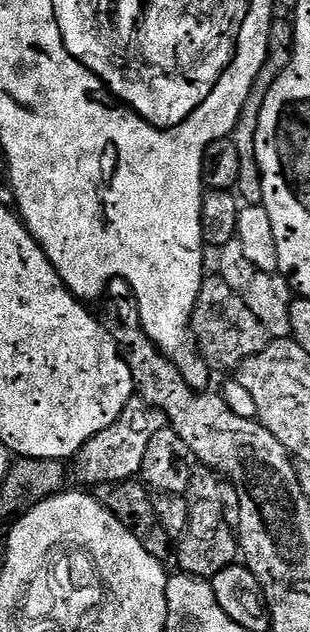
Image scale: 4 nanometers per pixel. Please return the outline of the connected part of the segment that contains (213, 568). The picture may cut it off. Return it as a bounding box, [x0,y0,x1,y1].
[176,466,240,581]

